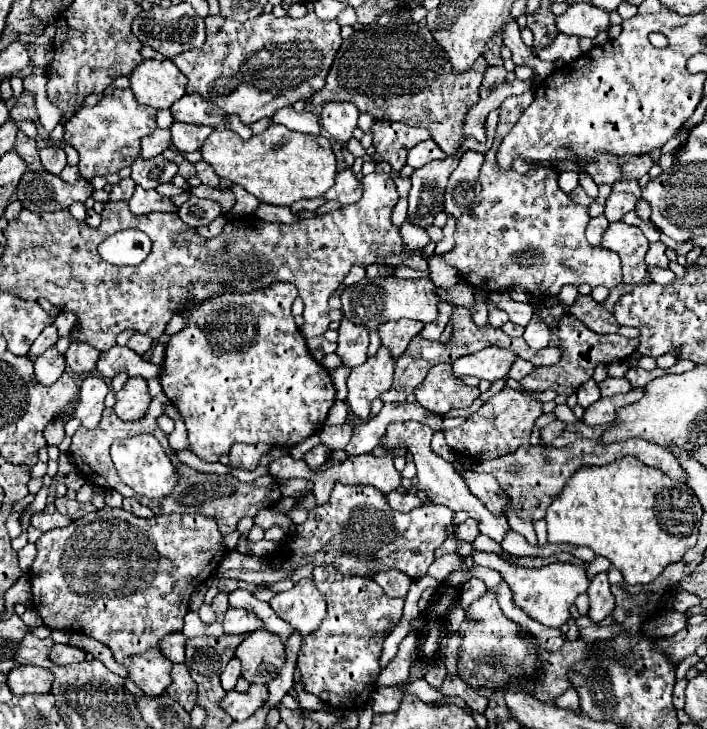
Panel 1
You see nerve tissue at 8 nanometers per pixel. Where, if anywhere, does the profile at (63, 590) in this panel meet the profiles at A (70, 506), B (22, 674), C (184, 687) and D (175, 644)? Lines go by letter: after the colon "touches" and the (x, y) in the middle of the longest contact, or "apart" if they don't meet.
A: touches (85, 514)
B: apart
C: touches (171, 679)
D: touches (159, 648)

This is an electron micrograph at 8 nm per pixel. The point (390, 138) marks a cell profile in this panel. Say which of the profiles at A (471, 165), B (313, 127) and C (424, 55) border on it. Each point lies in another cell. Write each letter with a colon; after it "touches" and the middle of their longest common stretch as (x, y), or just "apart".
A: apart
B: apart
C: touches (407, 125)

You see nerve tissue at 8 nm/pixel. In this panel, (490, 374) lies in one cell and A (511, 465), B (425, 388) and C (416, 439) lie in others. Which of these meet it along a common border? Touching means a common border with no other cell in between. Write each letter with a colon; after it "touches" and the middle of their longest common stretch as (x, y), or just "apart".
A: apart
B: touches (453, 372)
C: apart

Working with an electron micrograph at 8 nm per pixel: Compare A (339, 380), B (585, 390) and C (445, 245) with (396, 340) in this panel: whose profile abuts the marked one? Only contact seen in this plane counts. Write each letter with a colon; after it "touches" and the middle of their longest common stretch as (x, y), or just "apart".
A: apart
B: apart
C: apart

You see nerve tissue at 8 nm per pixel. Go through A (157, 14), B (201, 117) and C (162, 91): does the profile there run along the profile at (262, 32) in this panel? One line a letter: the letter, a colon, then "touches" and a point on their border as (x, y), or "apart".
A: touches (195, 48)
B: touches (209, 101)
C: touches (181, 73)

